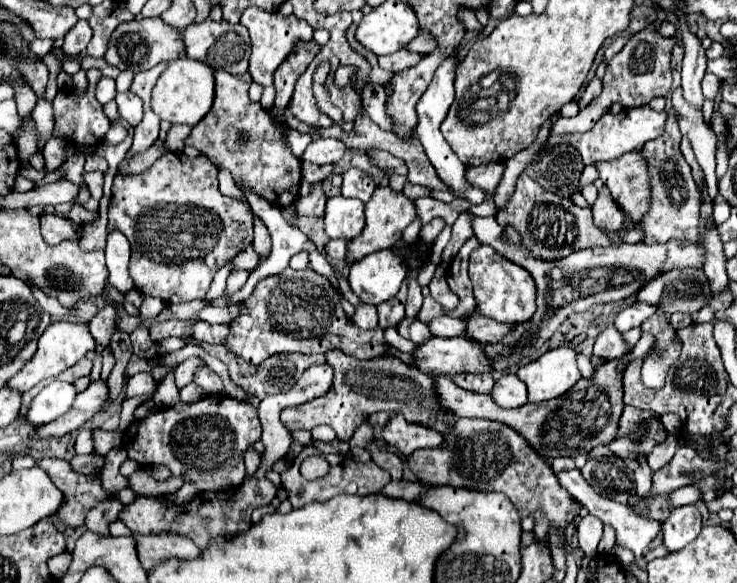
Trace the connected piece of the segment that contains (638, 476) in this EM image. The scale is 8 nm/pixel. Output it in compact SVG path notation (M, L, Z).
M639 459L639 468L635 470L635 491L640 497L645 496L652 486L653 471L647 464L647 459Z

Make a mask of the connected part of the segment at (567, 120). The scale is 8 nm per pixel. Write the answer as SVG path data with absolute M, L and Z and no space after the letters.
M647 25L639 33L635 33L625 47L613 57L613 61L607 67L607 73L603 77L603 91L597 99L593 99L589 105L585 105L579 115L575 117L559 117L551 133L553 135L563 135L563 133L585 133L593 129L597 119L601 115L609 113L613 103L621 103L623 107L641 107L647 105L653 97L665 97L667 91L671 89L671 49L673 49L673 39L663 37L655 25Z

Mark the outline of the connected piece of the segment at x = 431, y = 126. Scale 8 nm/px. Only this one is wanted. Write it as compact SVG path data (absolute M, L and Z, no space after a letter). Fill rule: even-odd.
M453 51L453 53L439 65L439 69L435 71L435 77L433 77L431 85L427 87L427 91L425 91L423 97L419 99L419 103L417 103L417 117L419 117L419 121L417 121L415 133L417 133L417 137L421 139L429 161L431 161L433 167L437 169L437 175L449 185L451 193L455 193L455 195L461 197L461 199L471 201L473 205L479 205L479 203L483 201L483 189L479 189L479 187L469 187L469 185L465 183L465 165L457 159L457 155L453 155L451 147L445 143L445 139L443 139L443 135L441 135L441 131L439 131L439 125L443 123L443 119L445 119L445 115L447 115L447 111L449 111L453 99L455 99L455 91L453 91L453 81L455 81L455 57L457 57L457 51Z

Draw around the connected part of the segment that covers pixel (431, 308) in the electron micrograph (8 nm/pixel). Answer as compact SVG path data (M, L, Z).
M425 297L423 301L423 307L421 307L421 313L419 313L419 321L423 323L429 323L431 319L435 319L437 316L449 315L437 301L433 301L431 297Z

